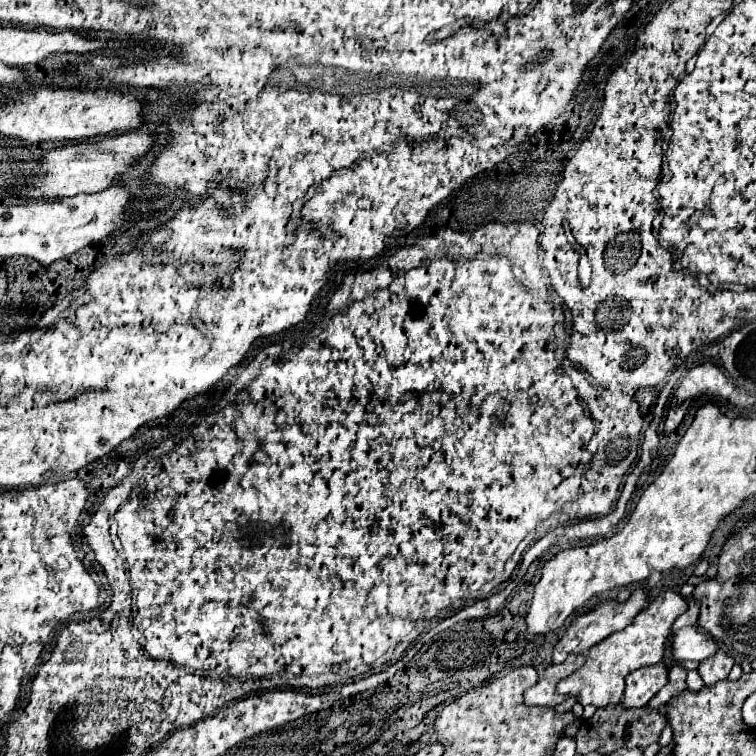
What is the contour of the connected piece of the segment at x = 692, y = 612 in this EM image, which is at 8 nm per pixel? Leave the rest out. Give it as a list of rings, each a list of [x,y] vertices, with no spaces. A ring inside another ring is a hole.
[[[689,597],[687,599],[687,603],[689,603],[689,609],[673,623],[673,631],[677,631],[677,629],[681,629],[681,627],[685,627],[685,625],[697,625],[697,617],[699,617],[699,603],[693,599],[693,597]]]

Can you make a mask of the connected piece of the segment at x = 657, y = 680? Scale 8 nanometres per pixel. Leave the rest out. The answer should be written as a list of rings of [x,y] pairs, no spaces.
[[[657,663],[651,667],[641,667],[627,675],[623,703],[625,707],[645,707],[669,681],[669,667],[665,663]]]

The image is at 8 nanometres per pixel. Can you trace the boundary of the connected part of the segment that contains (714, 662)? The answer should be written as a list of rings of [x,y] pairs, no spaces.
[[[719,649],[715,653],[715,657],[711,655],[705,661],[701,661],[699,673],[701,673],[705,685],[715,685],[717,681],[727,679],[733,665],[735,665],[735,657],[731,657],[725,649]]]

